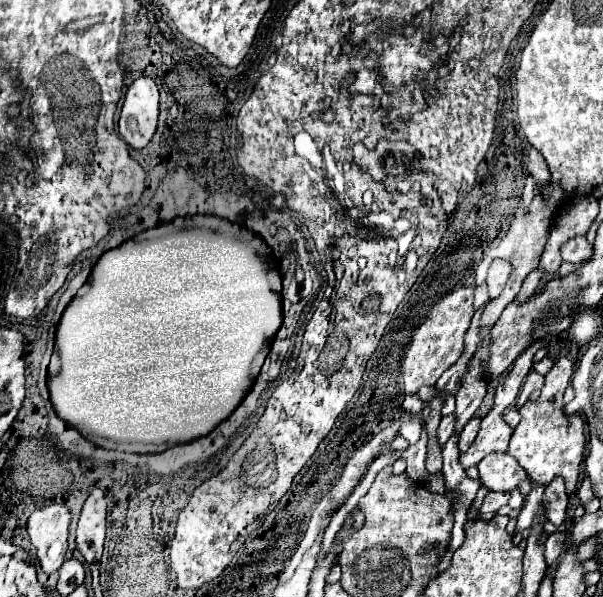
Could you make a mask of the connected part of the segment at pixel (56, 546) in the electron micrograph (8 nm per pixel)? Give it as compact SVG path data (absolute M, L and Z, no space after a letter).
M47 505L31 513L27 533L45 573L55 573L65 561L71 513L65 505Z

